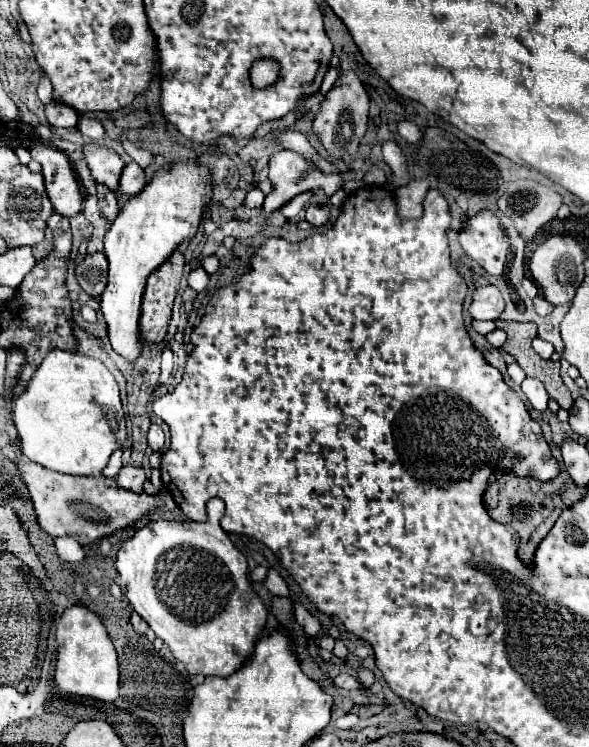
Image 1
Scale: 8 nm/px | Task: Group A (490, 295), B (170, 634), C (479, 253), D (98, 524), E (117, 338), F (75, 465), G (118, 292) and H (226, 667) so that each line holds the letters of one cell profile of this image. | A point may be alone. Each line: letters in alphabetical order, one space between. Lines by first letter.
A
B H
C
D
E G
F

